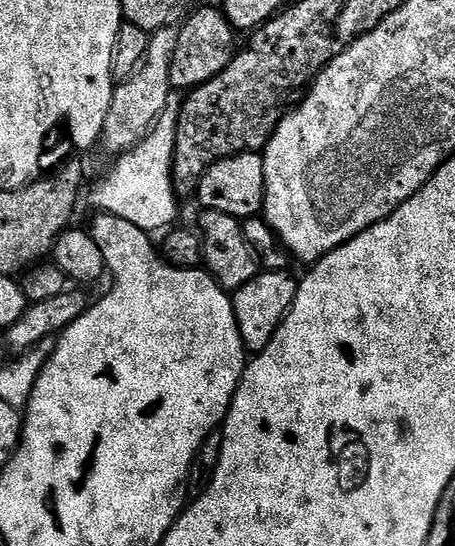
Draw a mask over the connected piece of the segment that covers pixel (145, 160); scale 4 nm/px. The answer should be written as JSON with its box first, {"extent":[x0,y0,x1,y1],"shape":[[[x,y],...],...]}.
{"extent":[93,100,179,232],"shape":[[[170,100],[149,135],[134,150],[128,150],[114,161],[117,163],[113,170],[107,171],[105,179],[93,190],[94,211],[123,216],[123,220],[131,220],[135,228],[146,232],[164,231],[174,225],[172,222],[177,218],[179,202],[179,196],[173,191],[173,152],[178,109],[178,103]]]}

